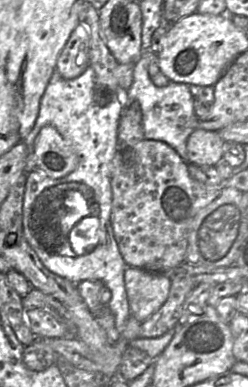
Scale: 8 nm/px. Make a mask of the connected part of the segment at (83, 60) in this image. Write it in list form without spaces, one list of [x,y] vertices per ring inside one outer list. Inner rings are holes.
[[[79,23],[59,54],[56,69],[63,78],[74,79],[90,66],[89,31]]]

